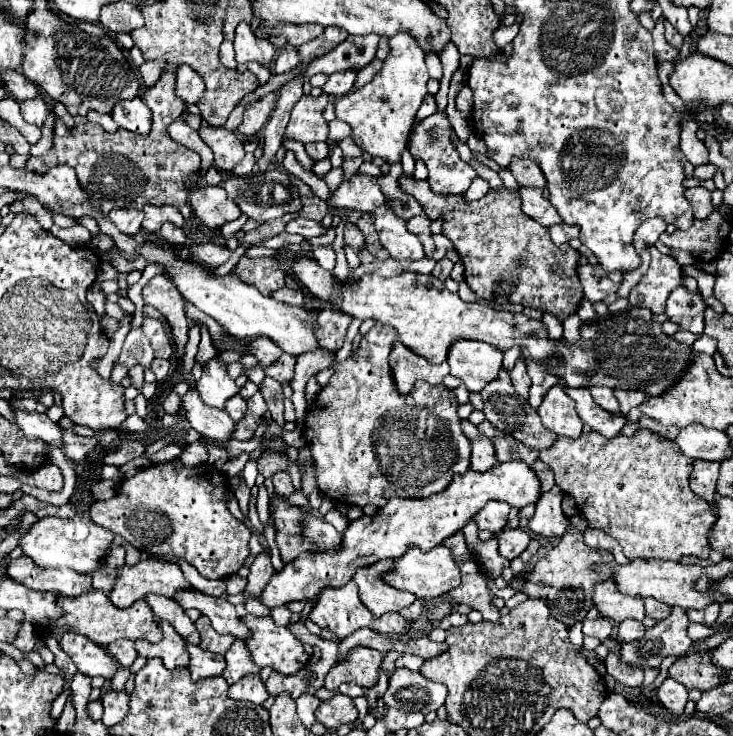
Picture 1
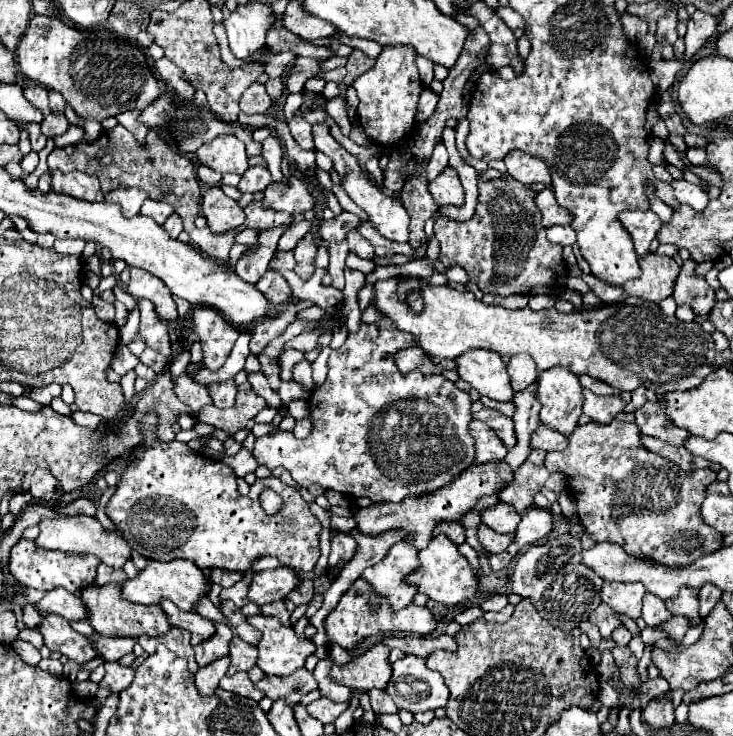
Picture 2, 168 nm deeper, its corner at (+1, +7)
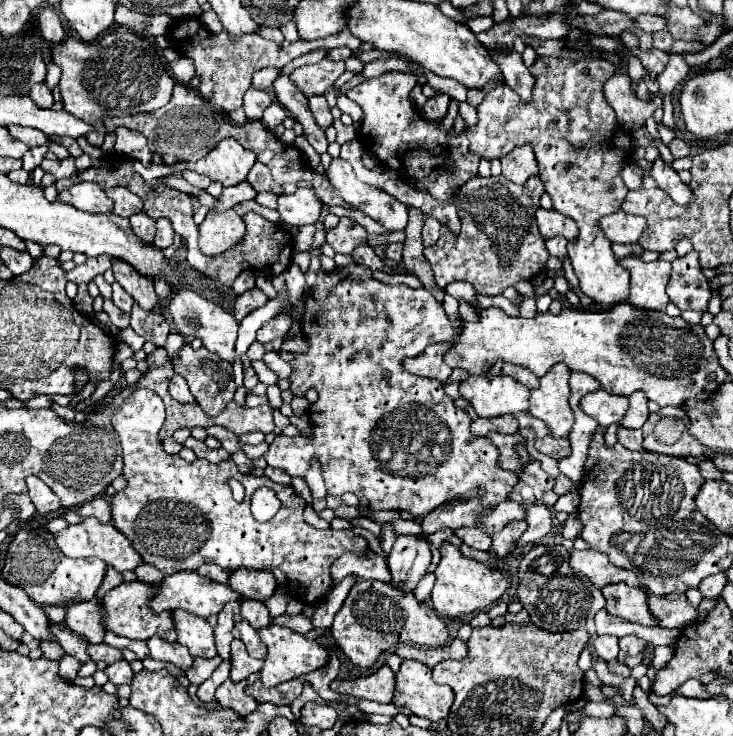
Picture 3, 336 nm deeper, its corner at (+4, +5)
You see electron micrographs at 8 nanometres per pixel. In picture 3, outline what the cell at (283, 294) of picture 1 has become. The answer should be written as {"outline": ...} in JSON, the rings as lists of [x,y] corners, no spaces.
{"outline":[[[258,288],[244,292],[242,296],[238,296],[238,298],[234,300],[234,308],[232,308],[232,310],[234,310],[234,318],[236,318],[238,322],[242,322],[242,318],[244,318],[246,314],[250,314],[252,310],[264,306],[266,300],[268,300],[266,294],[260,292]]]}

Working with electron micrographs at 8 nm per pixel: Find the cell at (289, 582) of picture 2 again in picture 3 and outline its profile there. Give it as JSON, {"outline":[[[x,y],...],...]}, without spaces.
{"outline":[[[238,568],[238,572],[230,572],[228,584],[244,598],[260,600],[260,602],[266,602],[276,590],[276,580],[274,580],[272,572],[268,572],[268,570]]]}

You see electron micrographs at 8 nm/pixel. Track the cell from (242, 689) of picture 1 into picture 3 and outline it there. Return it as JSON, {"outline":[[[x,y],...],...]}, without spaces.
{"outline":[[[226,680],[218,690],[216,690],[216,700],[222,708],[232,708],[234,712],[238,712],[242,718],[248,716],[252,710],[256,710],[258,702],[252,700],[250,696],[244,694],[244,682],[232,682]]]}

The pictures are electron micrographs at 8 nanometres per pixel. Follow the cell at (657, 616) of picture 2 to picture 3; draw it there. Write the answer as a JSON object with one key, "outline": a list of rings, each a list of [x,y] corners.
{"outline":[[[670,594],[664,598],[648,596],[650,612],[660,620],[662,628],[682,628],[698,618],[698,608],[690,606],[686,594]]]}

